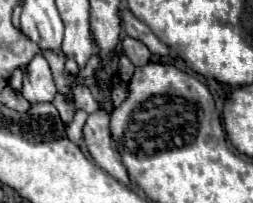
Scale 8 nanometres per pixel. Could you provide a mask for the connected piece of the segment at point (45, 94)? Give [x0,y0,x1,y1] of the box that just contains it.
[22,56,56,104]

